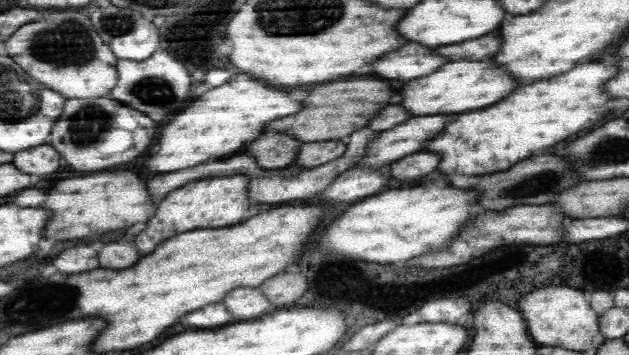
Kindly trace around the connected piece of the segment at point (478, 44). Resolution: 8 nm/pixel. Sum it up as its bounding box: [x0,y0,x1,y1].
[435,36,499,62]

